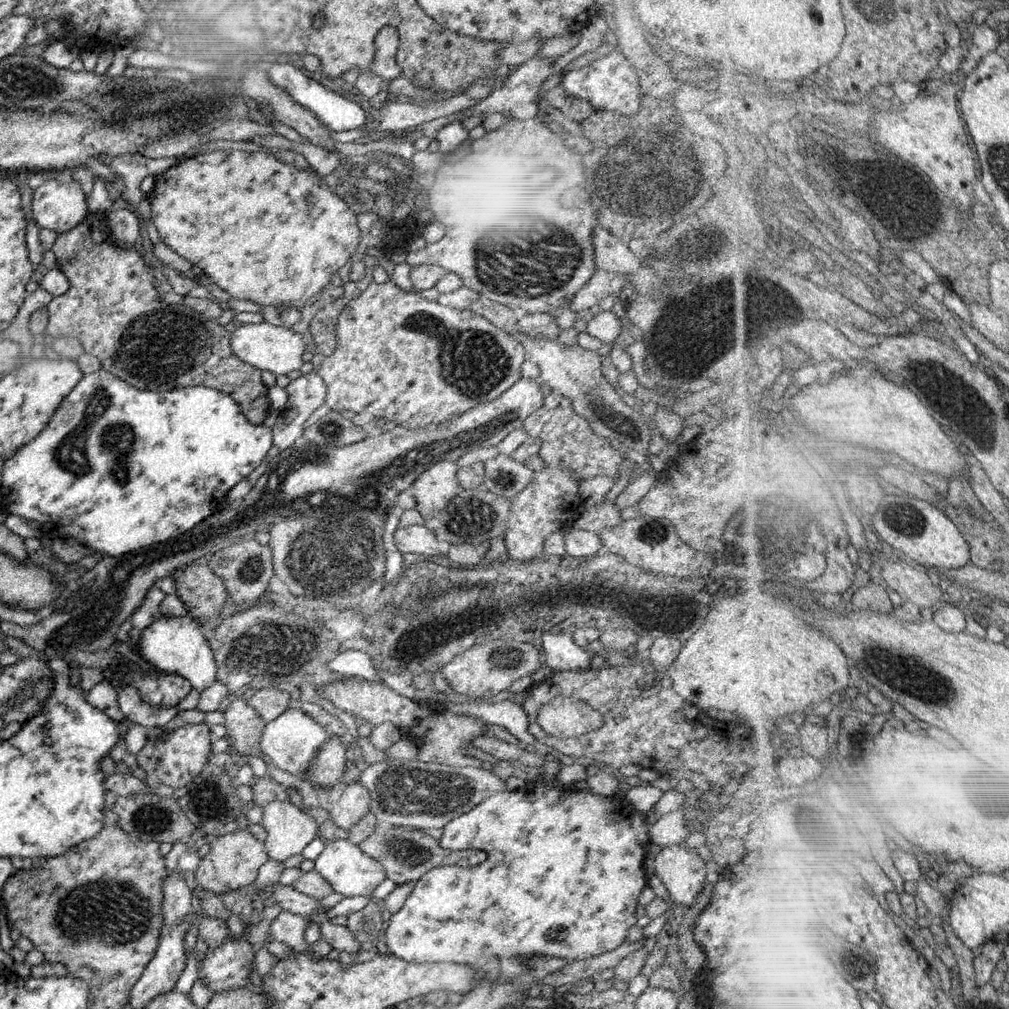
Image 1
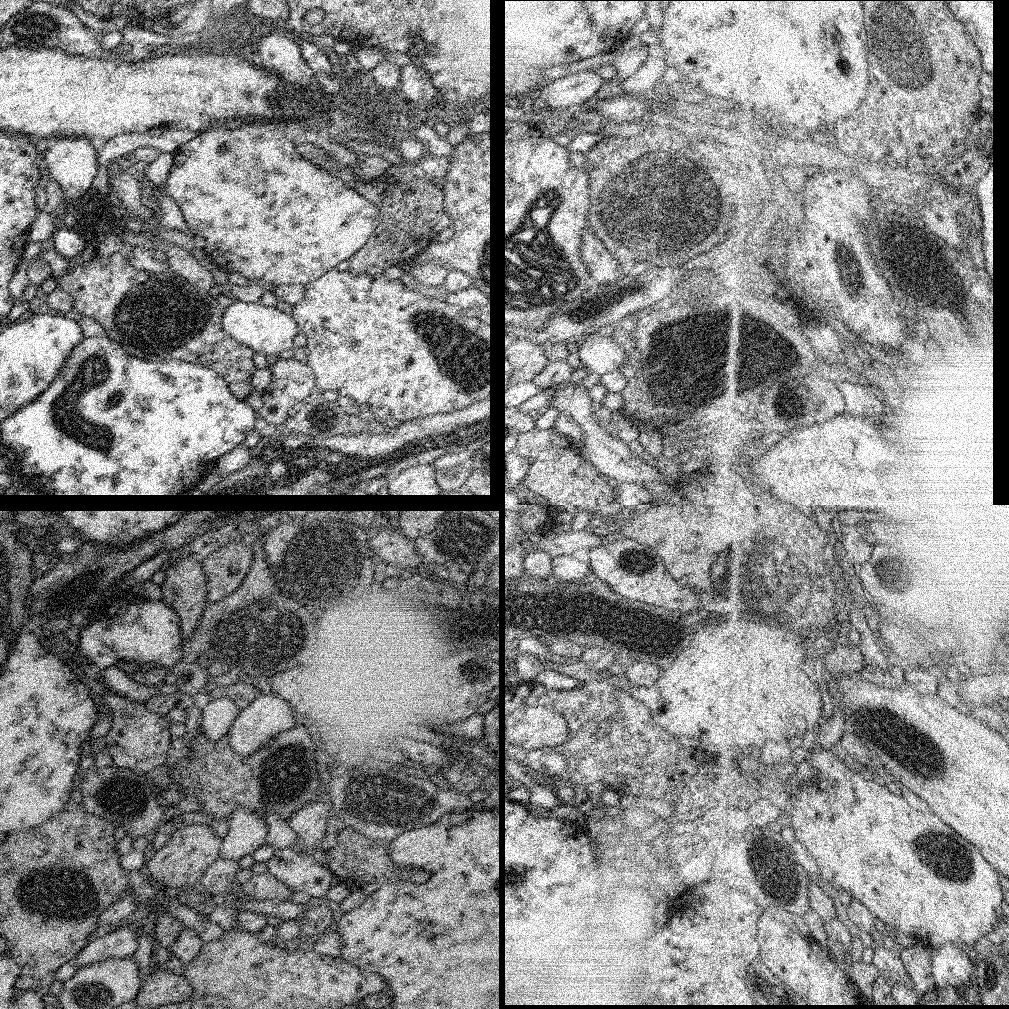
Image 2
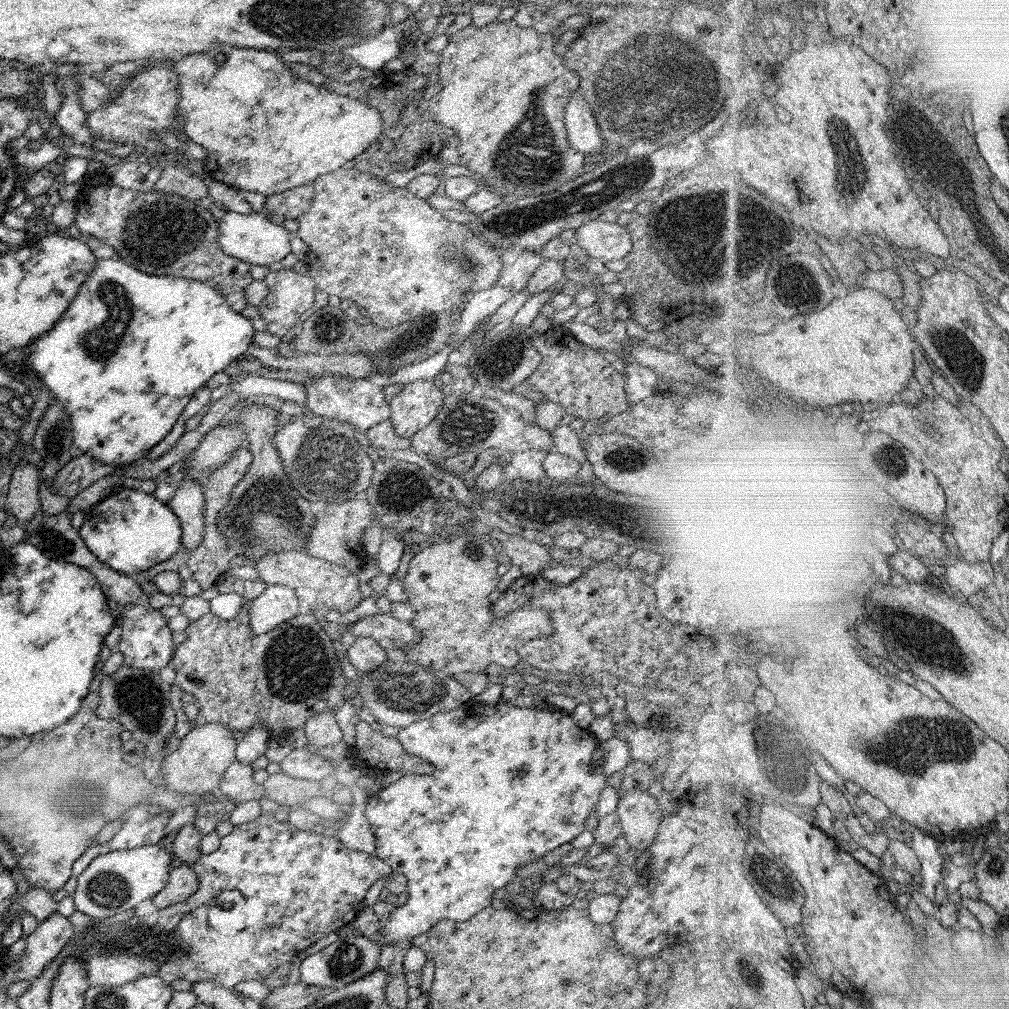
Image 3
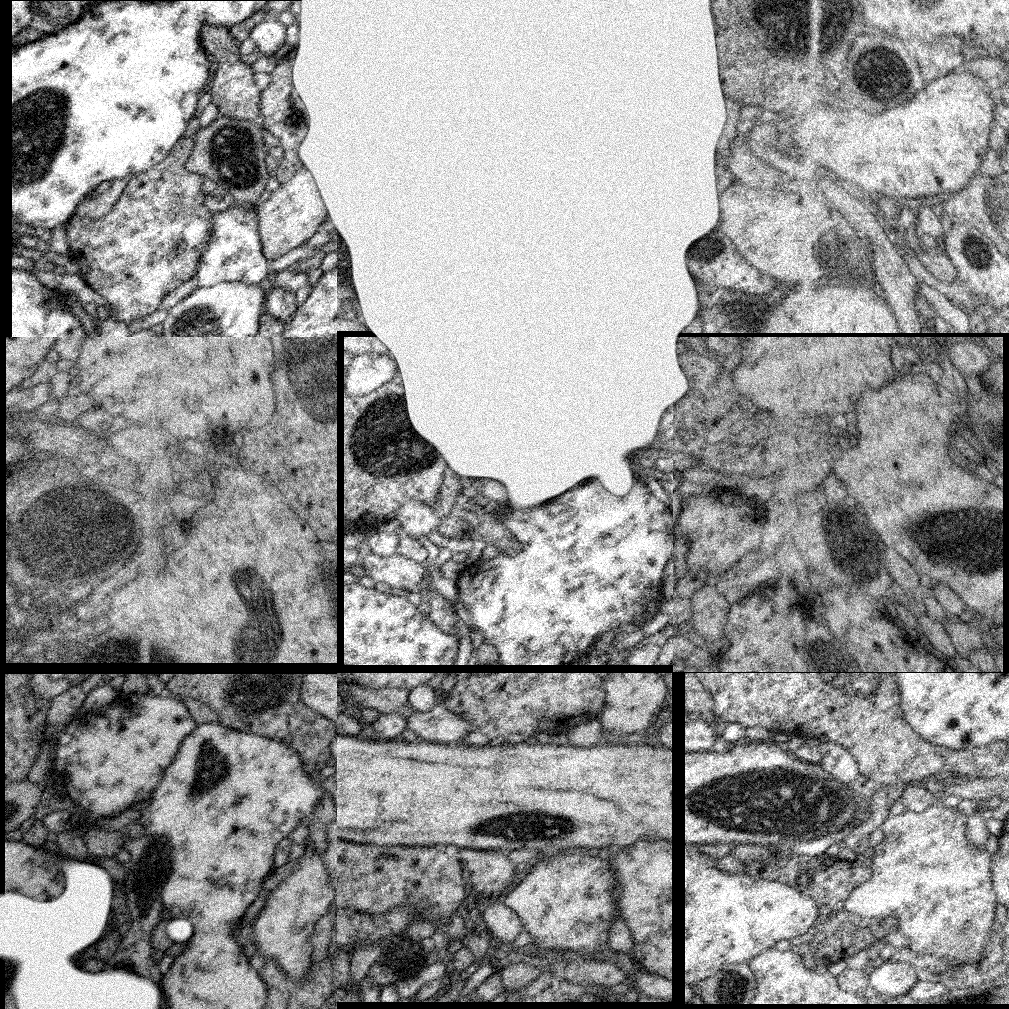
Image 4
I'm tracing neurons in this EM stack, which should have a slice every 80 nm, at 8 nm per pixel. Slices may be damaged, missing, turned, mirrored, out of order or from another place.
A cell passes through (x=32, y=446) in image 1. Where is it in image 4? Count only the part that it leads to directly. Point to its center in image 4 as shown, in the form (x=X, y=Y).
(x=47, y=125)

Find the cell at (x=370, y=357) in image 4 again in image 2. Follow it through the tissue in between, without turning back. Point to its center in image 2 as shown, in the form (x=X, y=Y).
(x=268, y=717)

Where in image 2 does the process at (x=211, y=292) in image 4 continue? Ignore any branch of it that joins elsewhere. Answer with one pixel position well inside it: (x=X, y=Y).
(x=95, y=990)

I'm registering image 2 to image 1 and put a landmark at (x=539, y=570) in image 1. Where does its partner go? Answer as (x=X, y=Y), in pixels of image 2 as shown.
(x=521, y=583)

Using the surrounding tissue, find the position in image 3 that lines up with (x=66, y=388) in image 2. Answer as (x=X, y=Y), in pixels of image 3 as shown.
(x=65, y=306)

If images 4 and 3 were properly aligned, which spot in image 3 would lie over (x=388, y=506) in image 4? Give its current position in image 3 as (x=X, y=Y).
(x=308, y=731)

